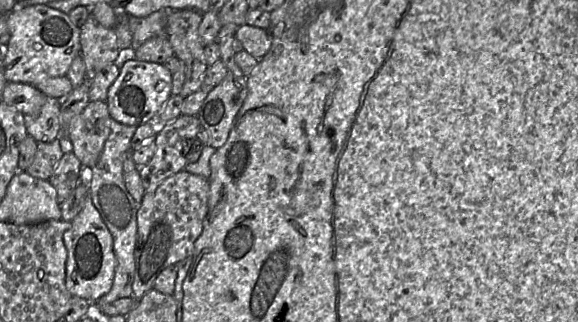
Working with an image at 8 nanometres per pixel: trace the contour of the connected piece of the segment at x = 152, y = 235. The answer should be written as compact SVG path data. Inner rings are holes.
M182 170L165 179L154 191L145 192L137 211L138 235L135 247L135 273L132 284L133 297L140 300L145 293L154 289L157 276L168 266L175 265L186 257L192 257L194 244L203 230L208 211L209 180Z

